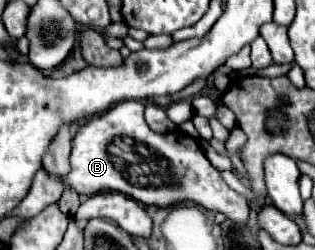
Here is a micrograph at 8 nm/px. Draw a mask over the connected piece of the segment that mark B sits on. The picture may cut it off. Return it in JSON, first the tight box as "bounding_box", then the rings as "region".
{"bounding_box":[68,100,248,222],"region":[[[124,100],[106,112],[86,120],[72,140],[72,172],[68,184],[78,194],[96,194],[100,190],[118,190],[146,206],[176,206],[190,200],[204,210],[222,212],[234,222],[248,220],[248,202],[234,192],[208,162],[200,144],[188,134],[176,130],[156,134],[146,126],[144,102]]]}

